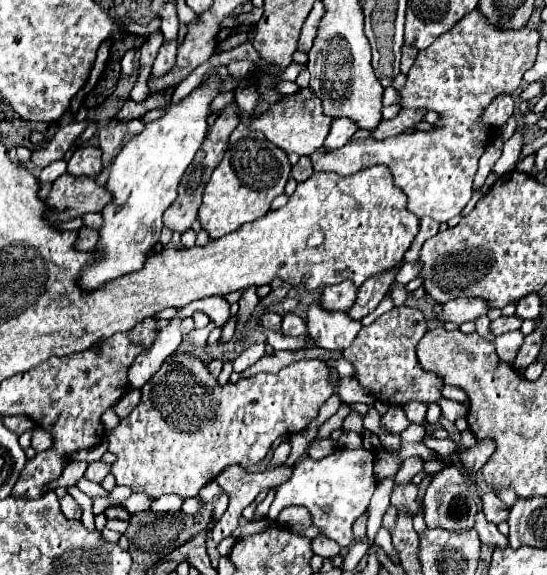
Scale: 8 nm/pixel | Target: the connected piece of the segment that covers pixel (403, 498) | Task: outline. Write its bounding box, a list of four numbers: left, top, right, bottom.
[391,485,421,517]

